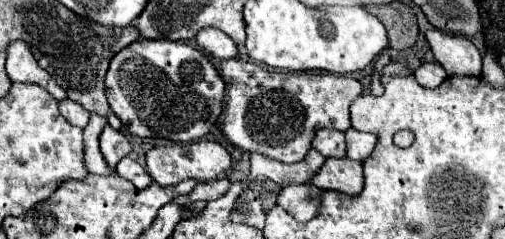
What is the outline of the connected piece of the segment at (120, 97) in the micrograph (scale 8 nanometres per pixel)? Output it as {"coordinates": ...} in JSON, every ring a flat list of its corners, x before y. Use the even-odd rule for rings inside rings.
{"coordinates":[[137,40,113,56,105,92,111,110,133,136,193,142,211,132,223,112,225,82,195,46,173,40]]}

